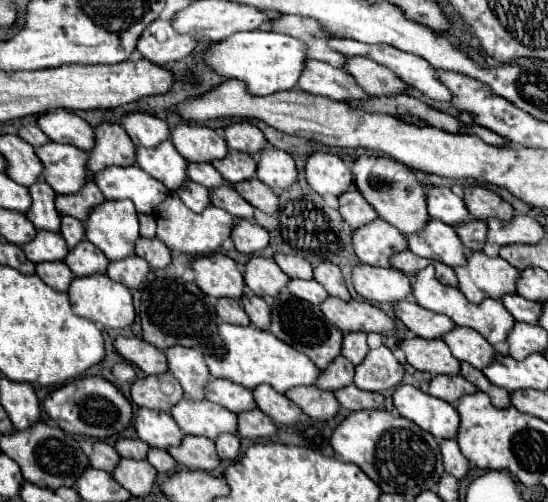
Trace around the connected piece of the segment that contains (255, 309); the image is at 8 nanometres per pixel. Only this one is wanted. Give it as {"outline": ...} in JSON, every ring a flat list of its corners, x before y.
{"outline":[[246,291,242,297,242,307,246,311,246,315,250,317,252,325,256,325,258,329,268,329,270,327,270,307,266,305,266,301,258,295,254,295,252,291]]}

